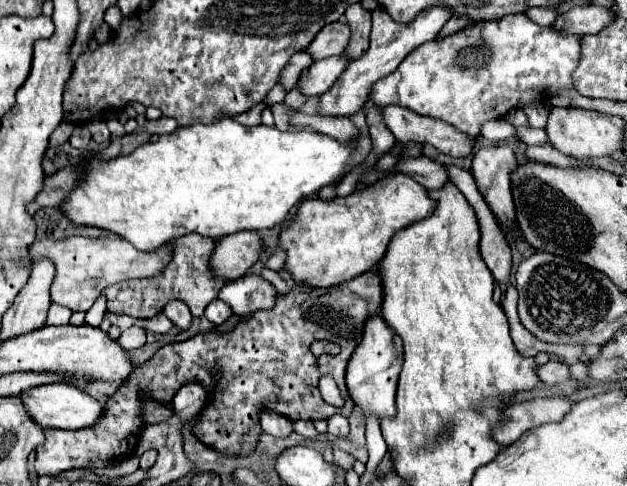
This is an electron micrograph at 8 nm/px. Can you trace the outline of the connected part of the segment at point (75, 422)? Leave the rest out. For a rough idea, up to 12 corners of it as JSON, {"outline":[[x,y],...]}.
{"outline":[[71,383],[23,393],[33,419],[49,429],[93,427],[107,399]]}

